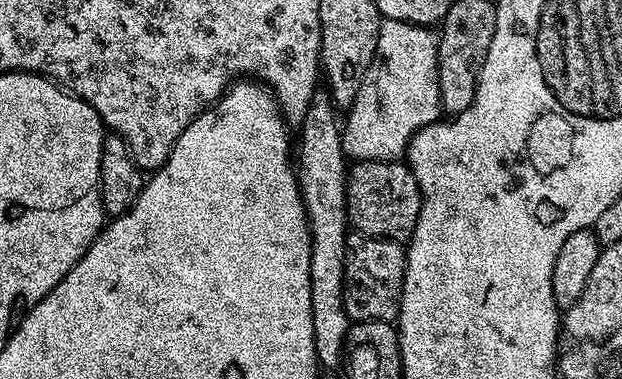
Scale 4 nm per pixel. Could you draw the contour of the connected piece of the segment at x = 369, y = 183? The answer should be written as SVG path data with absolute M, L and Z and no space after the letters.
M363 160L354 163L352 167L348 169L347 179L345 181L345 208L349 212L349 223L354 229L362 236L376 236L383 240L395 240L398 242L408 241L415 230L415 222L419 222L419 210L421 209L421 191L419 186L415 182L413 172L410 170L408 163L394 162L392 160Z

